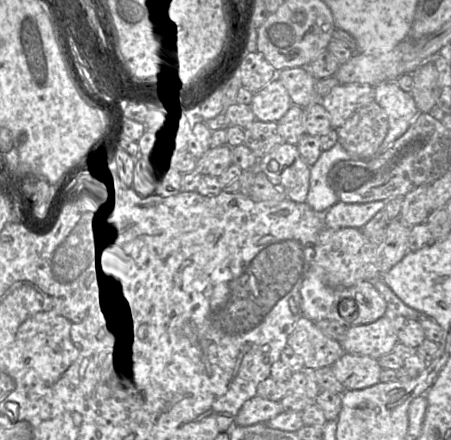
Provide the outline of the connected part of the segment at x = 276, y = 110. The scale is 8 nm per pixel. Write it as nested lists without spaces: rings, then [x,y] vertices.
[[[276,77],[254,94],[250,107],[257,120],[277,122],[292,105],[286,88]]]

